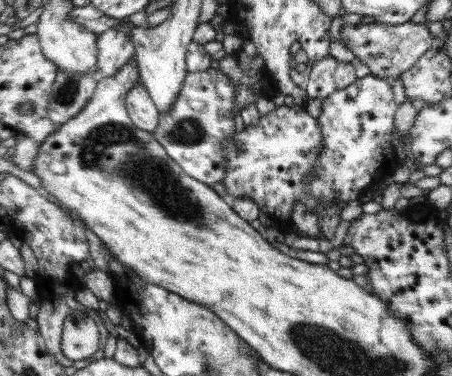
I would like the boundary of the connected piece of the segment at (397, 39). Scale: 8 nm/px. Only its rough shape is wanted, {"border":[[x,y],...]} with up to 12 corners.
{"border":[[424,23],[340,29],[380,79],[400,78],[436,46]]}

